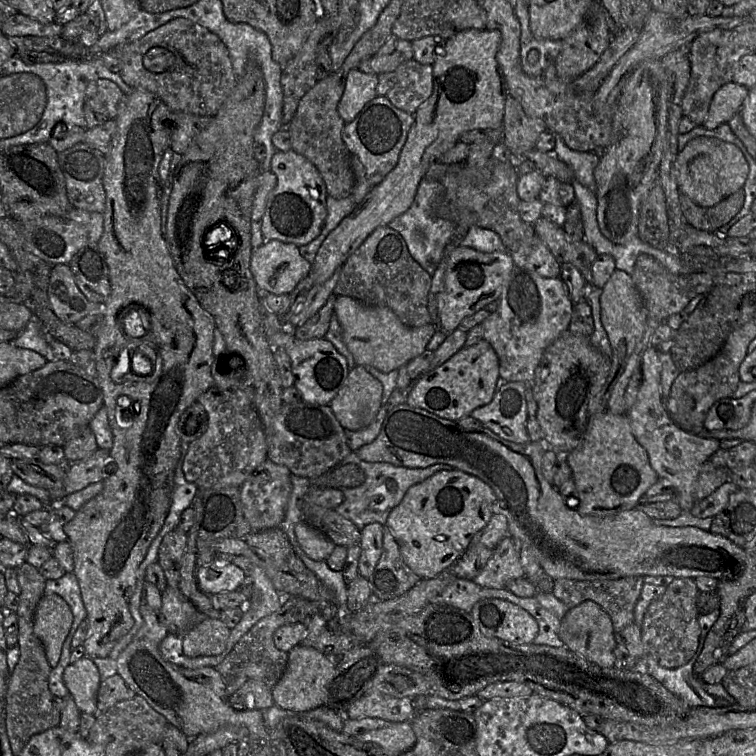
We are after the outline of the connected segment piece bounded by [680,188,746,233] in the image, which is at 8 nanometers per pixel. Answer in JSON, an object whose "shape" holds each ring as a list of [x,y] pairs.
{"shape":[[[743,188],[711,207],[699,206],[686,195],[680,195],[681,209],[687,223],[711,233],[716,233],[729,223],[742,210],[745,200]]]}

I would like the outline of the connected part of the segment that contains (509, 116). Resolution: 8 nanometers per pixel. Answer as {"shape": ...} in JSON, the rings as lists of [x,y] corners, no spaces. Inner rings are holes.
{"shape":[[[508,89],[502,129],[503,143],[513,153],[525,153],[536,148],[538,137],[547,127],[543,120],[526,115]]]}

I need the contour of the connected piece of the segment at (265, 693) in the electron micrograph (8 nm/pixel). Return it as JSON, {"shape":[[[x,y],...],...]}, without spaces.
{"shape":[[[247,680],[228,696],[229,705],[238,711],[257,709],[264,711],[274,705],[271,688],[259,680]]]}

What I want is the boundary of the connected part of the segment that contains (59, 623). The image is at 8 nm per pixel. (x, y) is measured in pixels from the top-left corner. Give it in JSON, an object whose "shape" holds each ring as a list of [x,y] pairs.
{"shape":[[[56,593],[42,595],[34,612],[33,632],[41,642],[51,668],[59,661],[72,622],[72,612],[62,597]]]}

